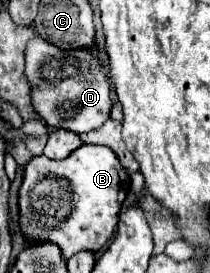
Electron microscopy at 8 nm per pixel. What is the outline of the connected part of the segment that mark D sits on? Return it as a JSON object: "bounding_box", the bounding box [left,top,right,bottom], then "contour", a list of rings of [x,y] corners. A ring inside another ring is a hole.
{"bounding_box":[25,39,113,133],"contour":[[[31,39],[25,47],[25,73],[31,85],[31,103],[37,115],[53,129],[67,129],[73,133],[87,133],[99,129],[111,111],[113,83],[109,79],[107,63],[97,59],[99,55],[87,49],[63,51],[43,41]],[[51,71],[53,79],[47,79]]]}

